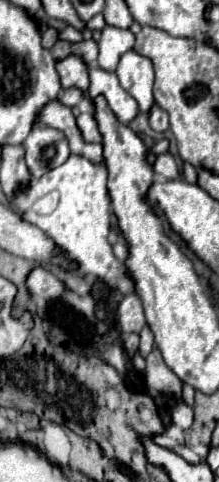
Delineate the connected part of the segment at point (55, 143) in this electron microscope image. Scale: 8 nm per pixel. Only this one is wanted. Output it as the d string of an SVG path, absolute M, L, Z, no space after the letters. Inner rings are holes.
M35 125L23 147L25 163L33 177L41 177L47 171L63 165L71 155L65 133L47 125Z

